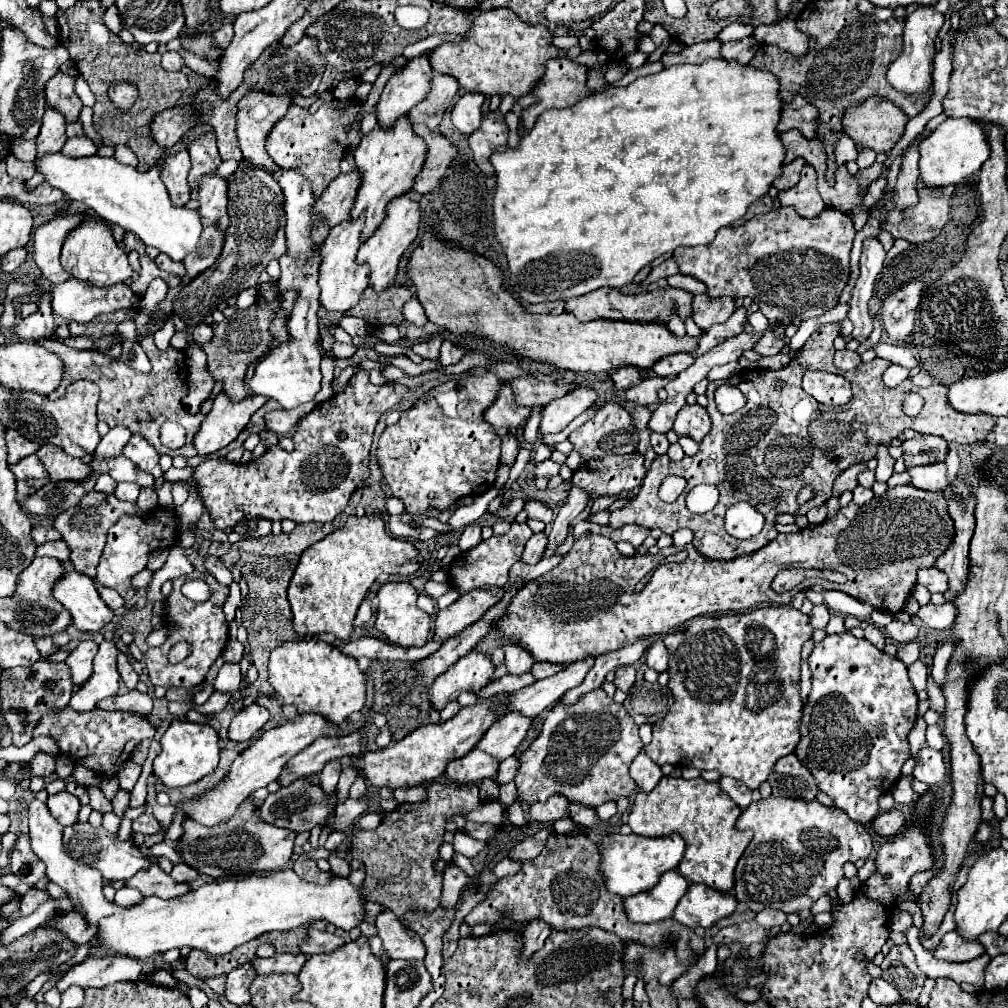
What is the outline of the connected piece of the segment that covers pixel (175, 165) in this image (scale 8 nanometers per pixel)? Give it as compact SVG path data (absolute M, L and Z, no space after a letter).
M179 150L175 156L169 156L165 160L161 180L167 186L169 198L175 206L185 206L189 202L189 184L187 184L189 170L191 170L191 160L187 150Z

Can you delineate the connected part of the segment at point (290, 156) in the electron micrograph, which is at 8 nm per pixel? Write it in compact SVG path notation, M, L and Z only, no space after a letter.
M331 100L329 104L323 104L315 114L311 114L307 108L301 108L297 104L291 104L287 110L287 116L275 124L271 130L271 136L267 138L267 152L283 170L299 170L305 180L311 182L311 188L315 194L331 180L335 180L341 174L339 162L345 156L349 148L355 148L361 140L361 128L359 128L359 112L365 100Z

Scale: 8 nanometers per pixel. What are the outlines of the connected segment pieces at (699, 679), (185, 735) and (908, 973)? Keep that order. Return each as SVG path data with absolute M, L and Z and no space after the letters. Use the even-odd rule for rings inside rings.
M771 606L771 608L757 608L745 614L721 614L721 616L699 616L695 620L691 620L691 624L687 628L683 628L681 632L669 632L663 636L663 642L669 650L669 688L673 690L675 696L675 704L669 710L669 714L653 724L653 740L649 746L645 746L645 754L659 766L663 764L679 764L679 766L693 766L697 770L719 770L723 776L731 776L735 780L745 782L751 790L757 790L773 772L775 764L779 758L793 754L797 744L799 744L799 724L803 718L803 700L799 694L799 662L801 662L801 646L803 642L807 642L813 634L813 628L809 624L809 616L805 616L801 610L795 610L793 606ZM755 660L759 660L759 666L767 666L767 668L775 668L775 676L753 676L753 666Z
M173 720L161 738L161 754L153 762L155 776L167 788L181 788L211 774L219 764L219 736L211 726L201 726L189 720Z
M905 944L893 946L891 952L885 956L881 970L883 970L883 980L895 986L905 1000L915 1002L919 998L927 976L919 970L915 954L911 952L909 946Z

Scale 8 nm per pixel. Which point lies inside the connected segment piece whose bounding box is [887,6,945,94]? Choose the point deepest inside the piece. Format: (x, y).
(911, 74)

